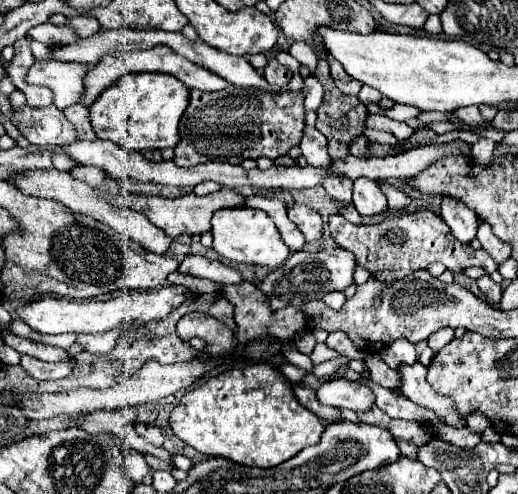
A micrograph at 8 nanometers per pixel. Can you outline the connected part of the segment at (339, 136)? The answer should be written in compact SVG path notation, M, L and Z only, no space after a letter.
M319 60L315 78L317 78L317 80L323 84L323 88L325 88L325 98L323 98L323 104L321 104L319 110L317 110L317 124L315 124L315 126L317 126L317 130L319 130L321 134L325 134L327 140L329 140L329 156L331 156L333 160L345 158L345 156L349 156L349 144L351 144L351 140L353 140L355 136L361 136L363 130L365 130L363 120L365 120L365 116L367 116L367 108L365 108L365 104L359 102L357 96L349 96L349 94L343 94L343 92L337 90L337 86L335 86L331 74L329 74L329 64L327 64L325 60Z

